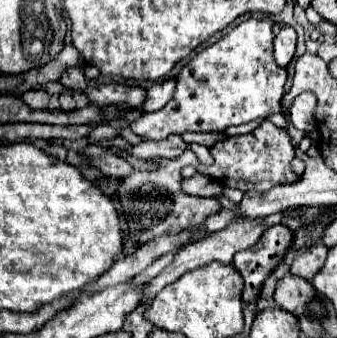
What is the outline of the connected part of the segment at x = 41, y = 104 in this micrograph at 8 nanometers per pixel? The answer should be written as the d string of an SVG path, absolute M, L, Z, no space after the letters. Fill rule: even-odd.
M27 91L27 93L23 95L23 101L25 101L29 107L35 107L35 109L47 109L49 93L47 93L47 91Z

